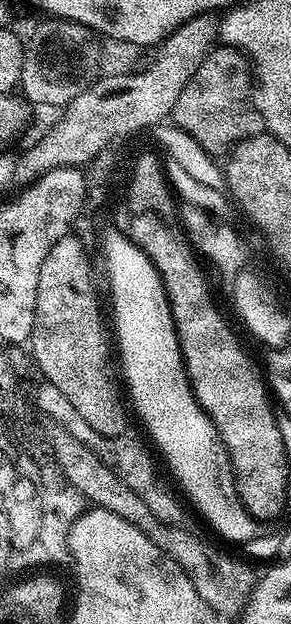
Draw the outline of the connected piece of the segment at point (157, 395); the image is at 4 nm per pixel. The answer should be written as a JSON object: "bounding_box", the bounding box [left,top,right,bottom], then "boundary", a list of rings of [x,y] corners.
{"bounding_box":[101,236,247,534],"boundary":[[[118,236],[110,238],[101,256],[105,259],[113,300],[115,334],[119,337],[117,354],[118,357],[120,354],[123,360],[123,374],[127,377],[129,392],[140,420],[151,433],[156,448],[163,453],[168,468],[175,473],[176,480],[183,485],[182,493],[195,494],[195,498],[203,502],[198,513],[201,518],[204,518],[204,523],[210,527],[213,523],[219,522],[219,526],[223,526],[227,534],[235,534],[235,530],[247,530],[247,518],[243,518],[247,509],[243,507],[239,510],[242,504],[239,503],[239,494],[235,491],[235,475],[231,472],[227,449],[223,446],[223,441],[219,438],[211,417],[199,406],[199,401],[196,400],[191,384],[187,380],[187,369],[183,367],[183,353],[179,351],[179,341],[175,335],[175,325],[160,274],[153,268],[152,262],[148,260],[143,249]]]}

